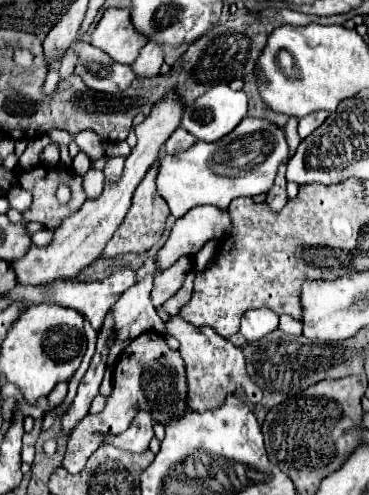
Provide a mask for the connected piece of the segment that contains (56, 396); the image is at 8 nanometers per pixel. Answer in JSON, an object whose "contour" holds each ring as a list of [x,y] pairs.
{"contour":[[[66,382],[56,384],[56,388],[54,388],[54,390],[50,392],[50,396],[48,396],[48,400],[50,400],[50,408],[58,406],[58,404],[66,398],[66,392],[68,392],[68,384],[66,384]]]}

